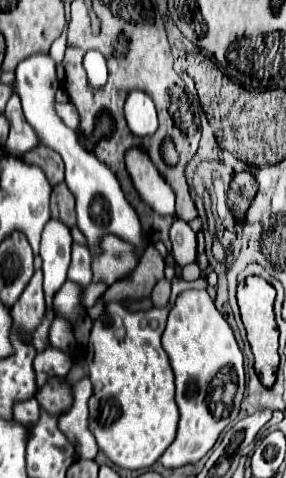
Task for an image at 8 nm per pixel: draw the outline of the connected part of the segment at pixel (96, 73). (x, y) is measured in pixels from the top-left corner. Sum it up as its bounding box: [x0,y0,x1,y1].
[83,49,107,89]

